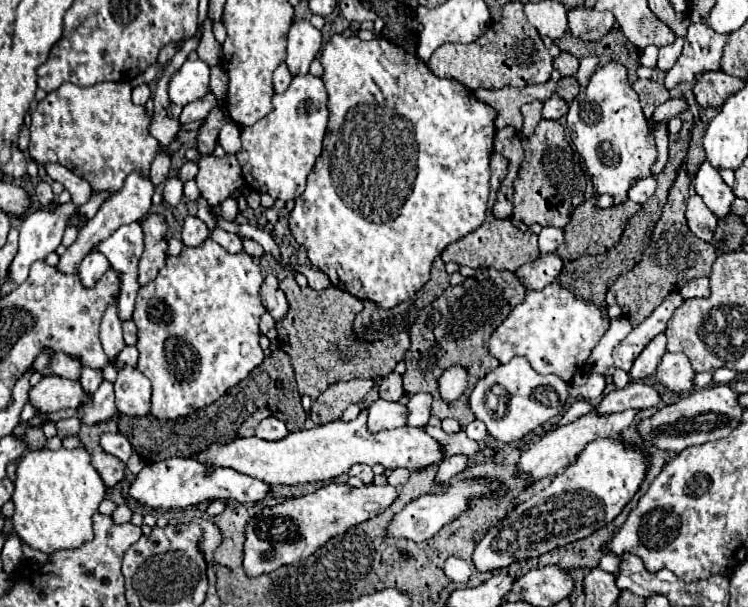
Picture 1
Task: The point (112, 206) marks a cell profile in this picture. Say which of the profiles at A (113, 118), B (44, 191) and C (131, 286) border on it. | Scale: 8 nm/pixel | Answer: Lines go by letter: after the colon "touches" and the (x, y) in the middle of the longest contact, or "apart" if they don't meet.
A: touches (126, 177)
B: apart
C: touches (117, 229)

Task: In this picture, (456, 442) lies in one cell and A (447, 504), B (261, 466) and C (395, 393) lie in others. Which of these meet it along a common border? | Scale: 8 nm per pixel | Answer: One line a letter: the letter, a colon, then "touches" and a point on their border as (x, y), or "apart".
A: apart
B: touches (433, 439)
C: apart

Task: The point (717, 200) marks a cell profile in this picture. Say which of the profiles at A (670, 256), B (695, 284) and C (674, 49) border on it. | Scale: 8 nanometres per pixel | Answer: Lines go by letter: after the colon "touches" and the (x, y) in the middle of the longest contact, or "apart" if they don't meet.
A: touches (690, 184)
B: apart
C: apart

